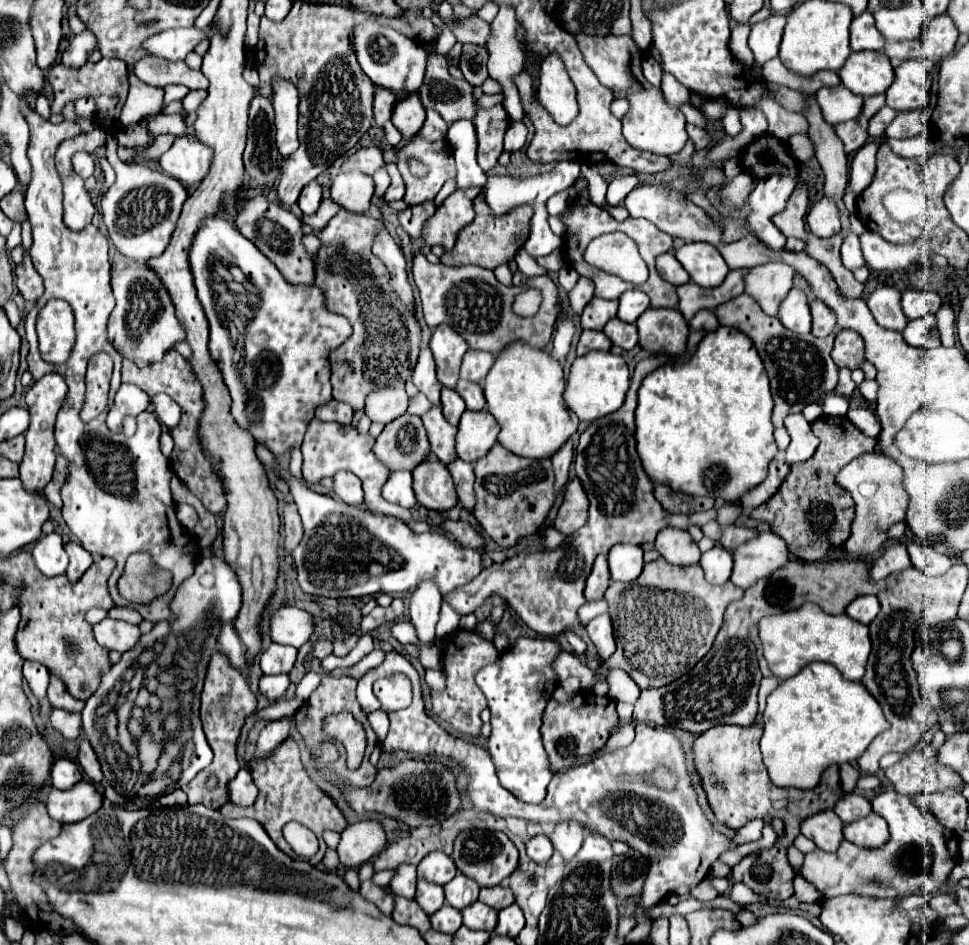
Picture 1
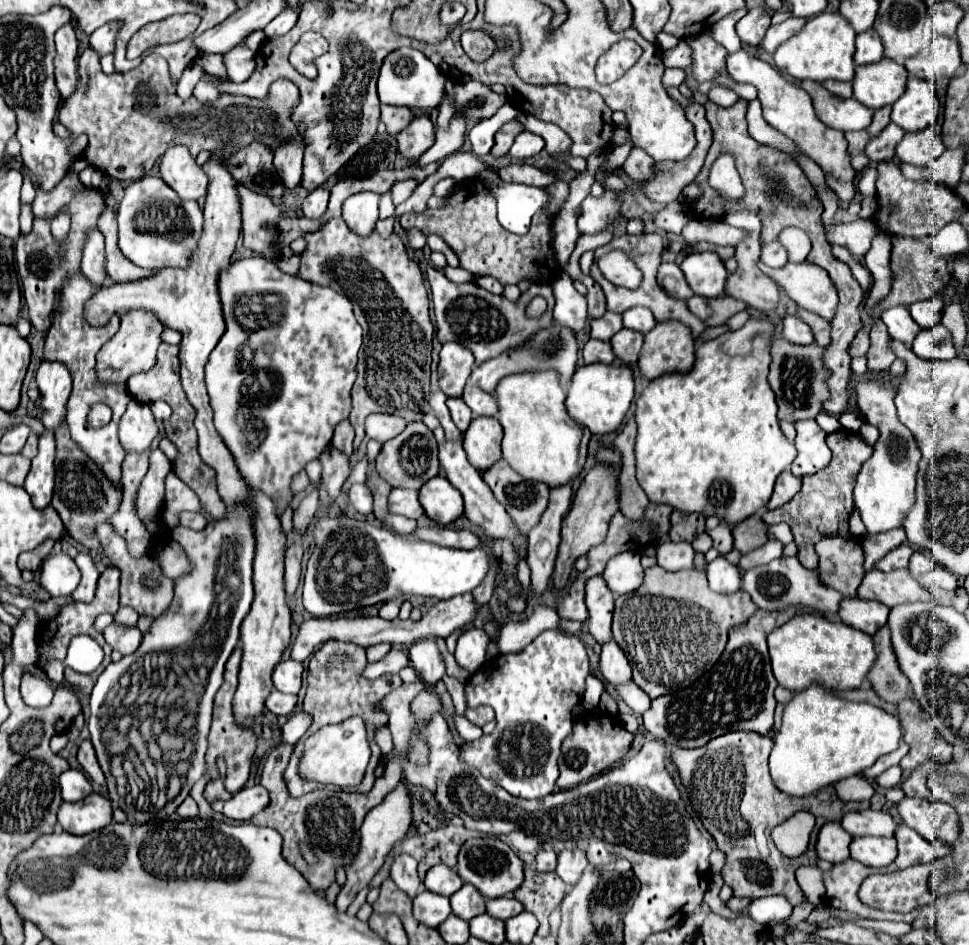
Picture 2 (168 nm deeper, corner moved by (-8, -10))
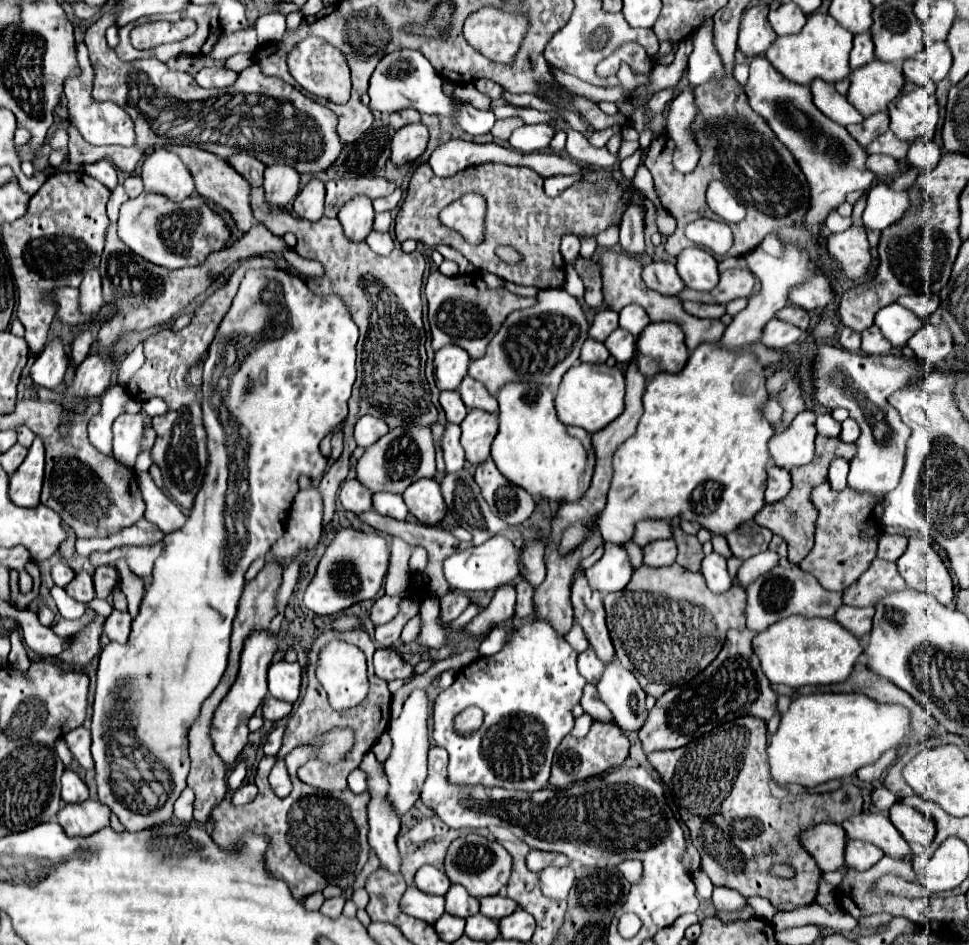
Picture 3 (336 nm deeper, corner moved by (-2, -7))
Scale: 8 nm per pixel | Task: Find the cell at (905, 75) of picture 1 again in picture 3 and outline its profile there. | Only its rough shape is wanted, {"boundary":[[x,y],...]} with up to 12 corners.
{"boundary":[[907,82],[889,104],[901,140],[933,140],[935,90]]}

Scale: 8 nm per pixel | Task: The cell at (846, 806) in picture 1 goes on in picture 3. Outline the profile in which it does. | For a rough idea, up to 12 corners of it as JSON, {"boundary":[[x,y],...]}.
{"boundary":[[881,812],[843,822],[847,838],[879,846],[893,858],[911,848]]}

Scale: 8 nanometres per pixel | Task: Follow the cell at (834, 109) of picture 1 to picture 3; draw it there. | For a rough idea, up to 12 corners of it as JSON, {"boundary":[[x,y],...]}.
{"boundary":[[813,80],[813,104],[833,122],[849,126],[863,116],[823,80]]}

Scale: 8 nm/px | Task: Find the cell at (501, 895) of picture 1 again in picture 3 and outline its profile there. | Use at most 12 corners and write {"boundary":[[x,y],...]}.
{"boundary":[[485,896],[481,914],[501,920],[517,910],[507,896]]}

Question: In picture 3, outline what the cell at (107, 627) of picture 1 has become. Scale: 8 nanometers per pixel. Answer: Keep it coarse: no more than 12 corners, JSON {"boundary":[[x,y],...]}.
{"boundary":[[117,612],[105,620],[105,636],[125,644],[131,632],[131,616]]}

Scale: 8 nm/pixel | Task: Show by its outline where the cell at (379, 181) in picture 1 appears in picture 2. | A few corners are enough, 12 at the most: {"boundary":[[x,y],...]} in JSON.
{"boundary":[[383,195],[379,201],[379,219],[395,215],[391,195]]}

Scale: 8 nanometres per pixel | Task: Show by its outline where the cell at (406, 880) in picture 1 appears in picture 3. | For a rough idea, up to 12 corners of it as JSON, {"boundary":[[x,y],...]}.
{"boundary":[[373,752],[367,772],[369,846],[381,866],[401,872],[399,816],[385,804],[383,766]]}

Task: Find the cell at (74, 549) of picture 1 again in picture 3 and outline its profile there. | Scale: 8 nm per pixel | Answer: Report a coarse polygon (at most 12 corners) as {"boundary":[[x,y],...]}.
{"boundary":[[77,570],[65,586],[71,598],[83,604],[95,598],[91,574]]}

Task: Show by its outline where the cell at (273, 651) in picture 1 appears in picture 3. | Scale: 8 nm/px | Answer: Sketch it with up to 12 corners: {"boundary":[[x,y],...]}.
{"boundary":[[297,662],[269,668],[271,696],[295,702],[301,686]]}

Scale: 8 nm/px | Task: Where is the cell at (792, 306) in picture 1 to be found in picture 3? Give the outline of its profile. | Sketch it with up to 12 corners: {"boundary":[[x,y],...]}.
{"boundary":[[785,320],[765,326],[767,348],[787,348],[801,330]]}

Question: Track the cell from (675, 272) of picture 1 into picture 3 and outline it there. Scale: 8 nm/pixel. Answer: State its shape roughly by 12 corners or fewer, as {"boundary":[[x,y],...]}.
{"boundary":[[663,260],[643,268],[643,280],[663,296],[685,288],[675,264]]}

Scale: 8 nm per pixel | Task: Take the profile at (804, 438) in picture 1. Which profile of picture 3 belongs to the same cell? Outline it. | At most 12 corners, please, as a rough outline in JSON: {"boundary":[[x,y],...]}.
{"boundary":[[797,414],[771,440],[773,462],[787,470],[815,458],[815,414]]}

